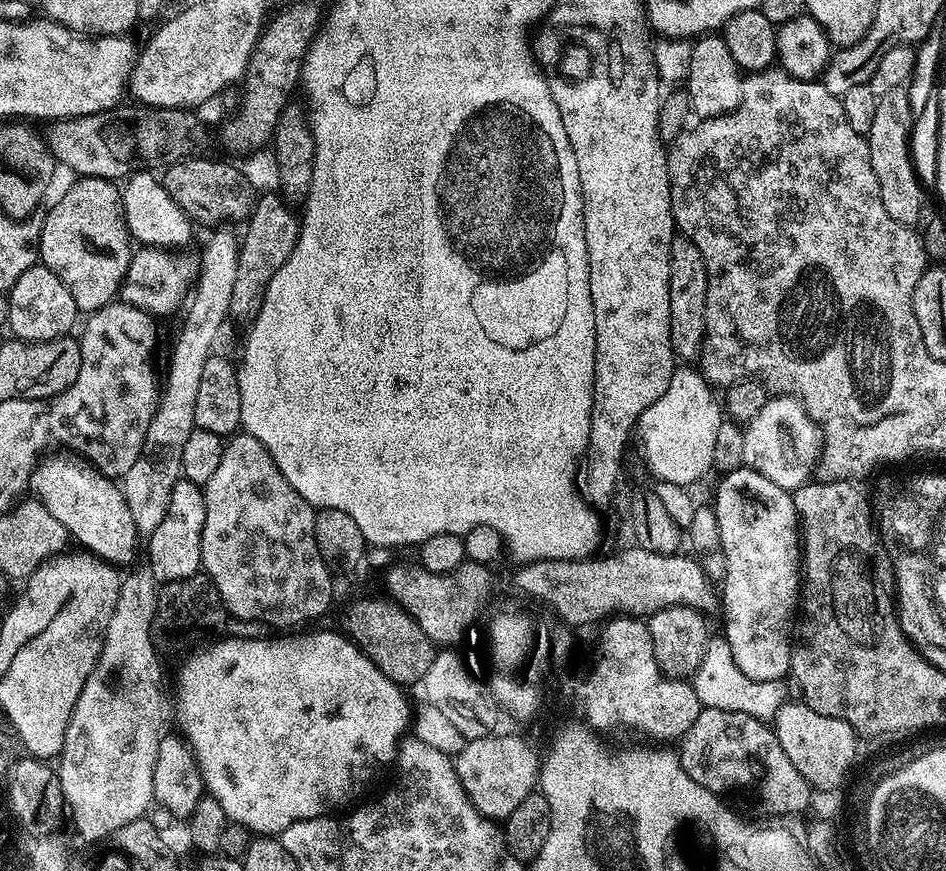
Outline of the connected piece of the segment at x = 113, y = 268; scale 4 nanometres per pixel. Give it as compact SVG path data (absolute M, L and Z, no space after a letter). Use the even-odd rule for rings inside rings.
M82 176L60 196L60 201L44 212L44 225L40 235L39 263L50 269L64 283L81 313L97 312L102 306L117 299L126 270L134 251L124 220L124 197L121 189L111 180L97 176Z

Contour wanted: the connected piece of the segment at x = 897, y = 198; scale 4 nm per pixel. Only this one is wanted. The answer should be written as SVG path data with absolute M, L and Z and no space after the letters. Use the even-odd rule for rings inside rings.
M905 85L895 86L886 94L878 96L878 110L874 113L874 122L867 134L870 150L870 166L874 166L874 174L878 178L878 190L882 190L882 206L886 206L886 214L894 218L894 222L902 222L909 226L920 223L920 216L925 210L924 193L926 188L916 176L912 165L909 140L911 138L914 119L914 104L908 97Z

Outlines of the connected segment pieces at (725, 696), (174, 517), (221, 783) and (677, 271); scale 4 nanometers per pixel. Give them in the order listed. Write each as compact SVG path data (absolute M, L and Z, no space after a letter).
M716 634L704 647L704 657L698 666L696 675L690 683L695 699L703 707L718 710L734 710L738 714L750 714L754 718L768 722L788 699L787 683L784 680L755 680L748 678L738 668L734 654L730 650L730 642L723 634Z
M183 478L170 490L170 504L166 516L158 522L158 530L147 537L148 560L157 581L177 580L201 571L200 551L202 550L202 526L206 526L206 502L204 489L199 484Z
M304 630L299 634L276 634L273 635L276 636L274 638L272 636L261 640L217 639L193 651L189 655L192 657L180 668L180 685L176 688L176 700L180 703L180 722L186 728L185 735L190 741L192 751L198 757L207 795L222 802L222 810L226 810L231 823L246 826L253 834L279 834L294 822L331 816L355 805L361 799L359 796L371 786L372 779L391 760L393 763L397 759L398 749L405 735L403 732L408 732L413 723L414 708L408 705L408 696L404 693L407 691L393 682L343 631L308 631L312 630Z
M673 235L670 246L670 342L681 361L695 361L704 347L707 285L706 262L702 262L698 246L684 236Z

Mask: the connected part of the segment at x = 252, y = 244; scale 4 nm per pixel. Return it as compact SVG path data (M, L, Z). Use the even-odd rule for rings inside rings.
M273 192L255 197L252 211L243 225L244 234L242 232L239 237L238 276L230 299L230 312L243 322L251 321L256 316L264 301L265 286L274 274L278 274L278 270L282 270L300 237L301 217L292 213L293 205L283 195Z

